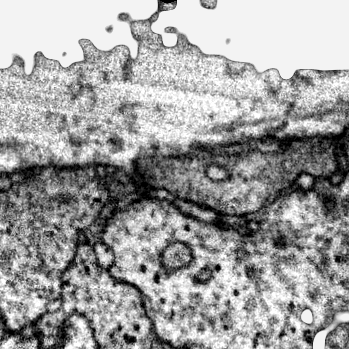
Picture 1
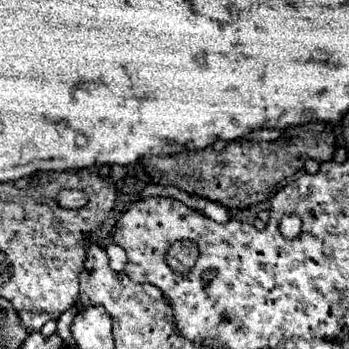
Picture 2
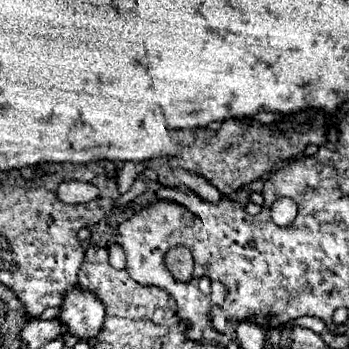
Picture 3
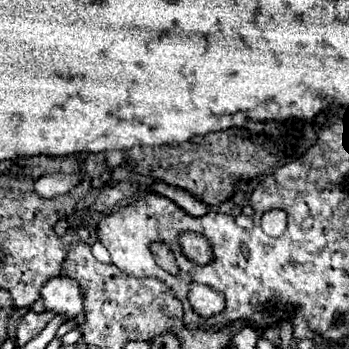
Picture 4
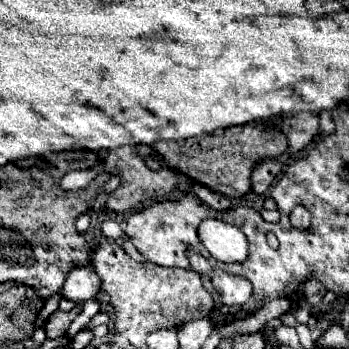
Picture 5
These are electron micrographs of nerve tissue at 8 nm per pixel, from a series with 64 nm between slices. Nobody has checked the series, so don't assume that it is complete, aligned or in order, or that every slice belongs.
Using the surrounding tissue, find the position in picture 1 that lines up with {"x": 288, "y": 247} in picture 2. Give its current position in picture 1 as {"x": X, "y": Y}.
{"x": 276, "y": 262}

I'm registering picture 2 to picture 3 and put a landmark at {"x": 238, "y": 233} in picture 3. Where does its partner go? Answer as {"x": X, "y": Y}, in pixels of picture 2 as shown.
{"x": 247, "y": 254}

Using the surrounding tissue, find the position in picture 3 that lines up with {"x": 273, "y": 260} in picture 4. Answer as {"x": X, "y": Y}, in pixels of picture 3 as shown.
{"x": 280, "y": 253}

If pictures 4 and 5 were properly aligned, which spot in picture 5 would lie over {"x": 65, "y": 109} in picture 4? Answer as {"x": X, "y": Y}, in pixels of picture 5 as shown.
{"x": 89, "y": 104}

